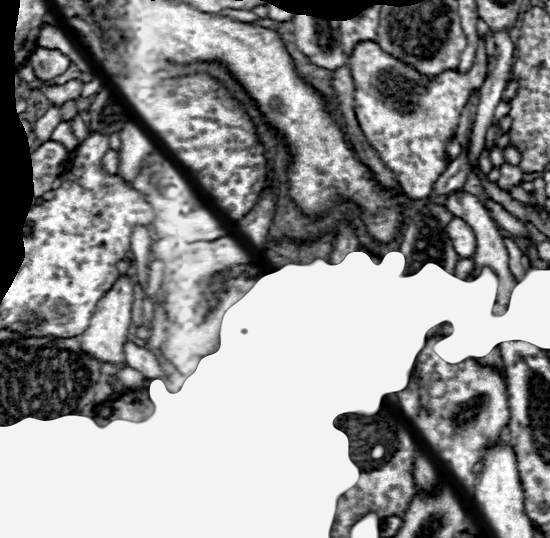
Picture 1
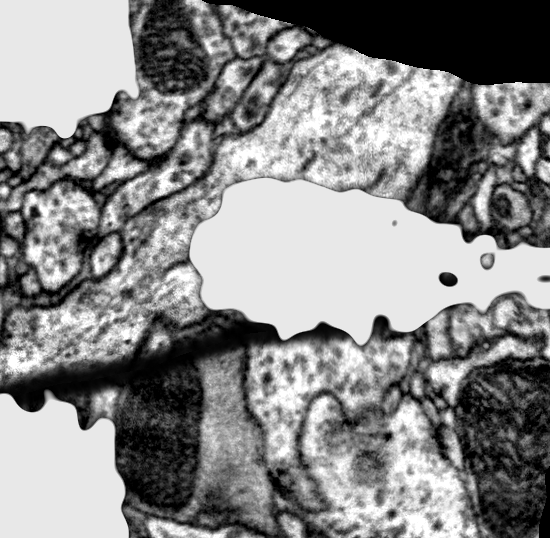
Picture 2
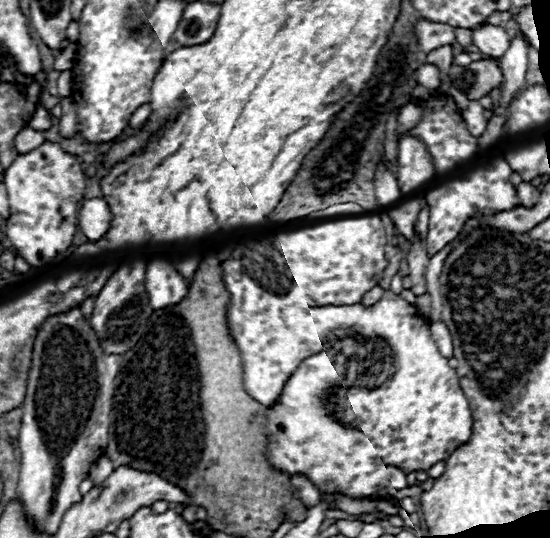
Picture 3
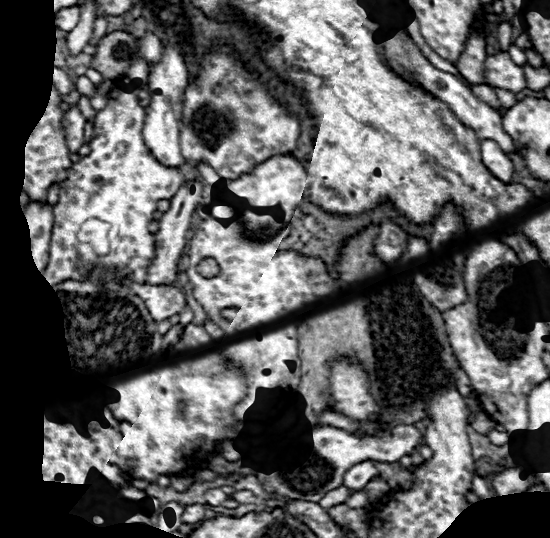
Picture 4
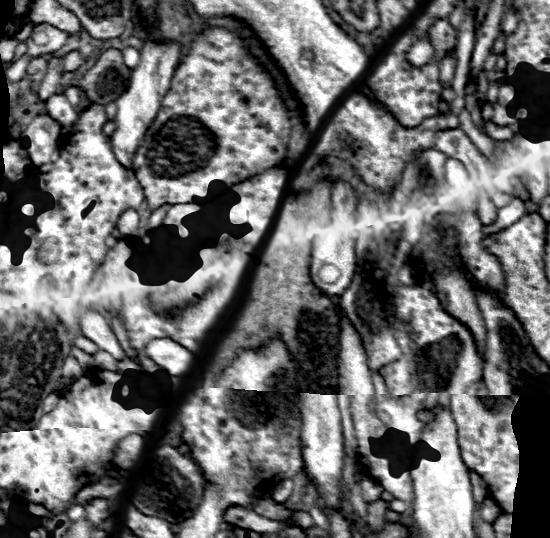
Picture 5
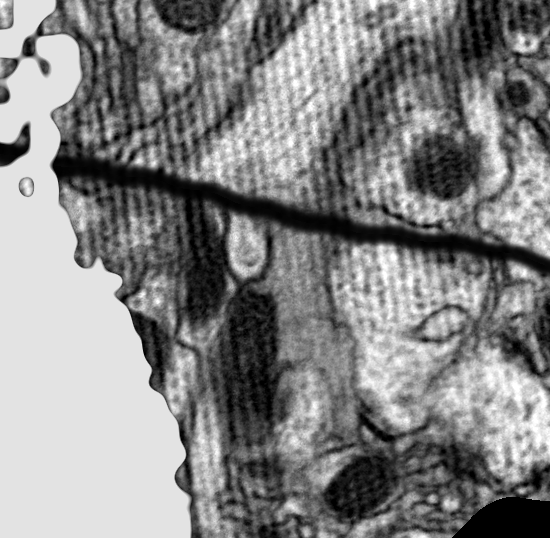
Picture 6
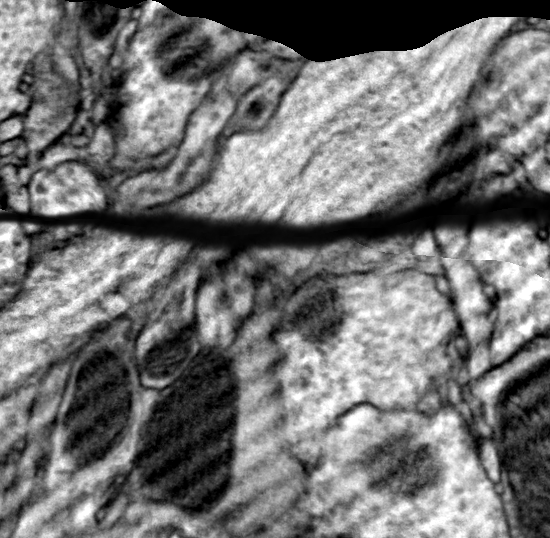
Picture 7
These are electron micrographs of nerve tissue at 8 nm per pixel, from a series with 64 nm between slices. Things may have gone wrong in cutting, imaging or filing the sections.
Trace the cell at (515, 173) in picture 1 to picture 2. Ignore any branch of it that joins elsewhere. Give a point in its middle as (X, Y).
(59, 157)

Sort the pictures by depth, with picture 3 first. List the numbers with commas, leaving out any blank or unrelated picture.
3, 7, 2, 4, 6, 5, 1

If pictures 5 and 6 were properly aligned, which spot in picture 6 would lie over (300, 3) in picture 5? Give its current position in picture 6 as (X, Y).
(332, 12)

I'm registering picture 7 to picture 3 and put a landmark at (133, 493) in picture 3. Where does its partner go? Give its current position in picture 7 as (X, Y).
(149, 525)

